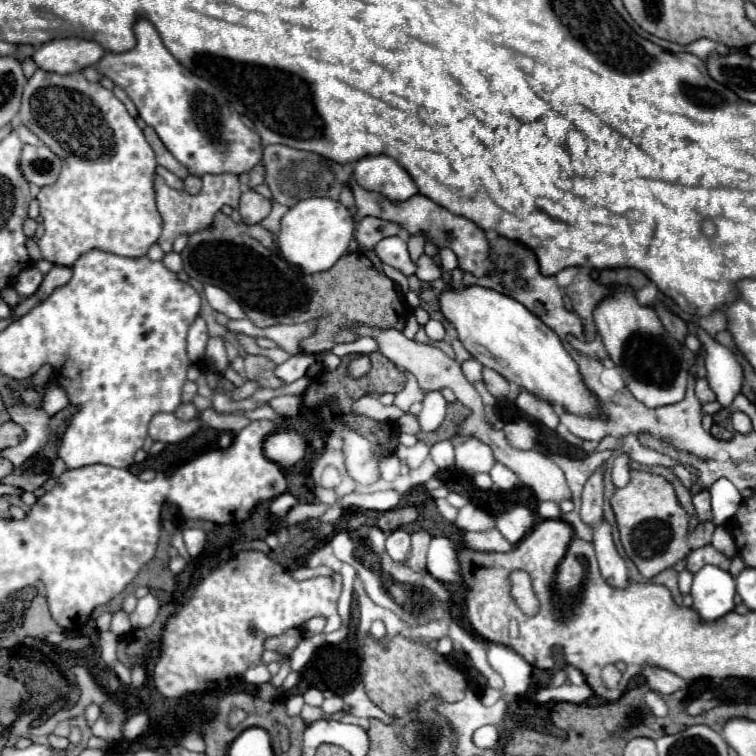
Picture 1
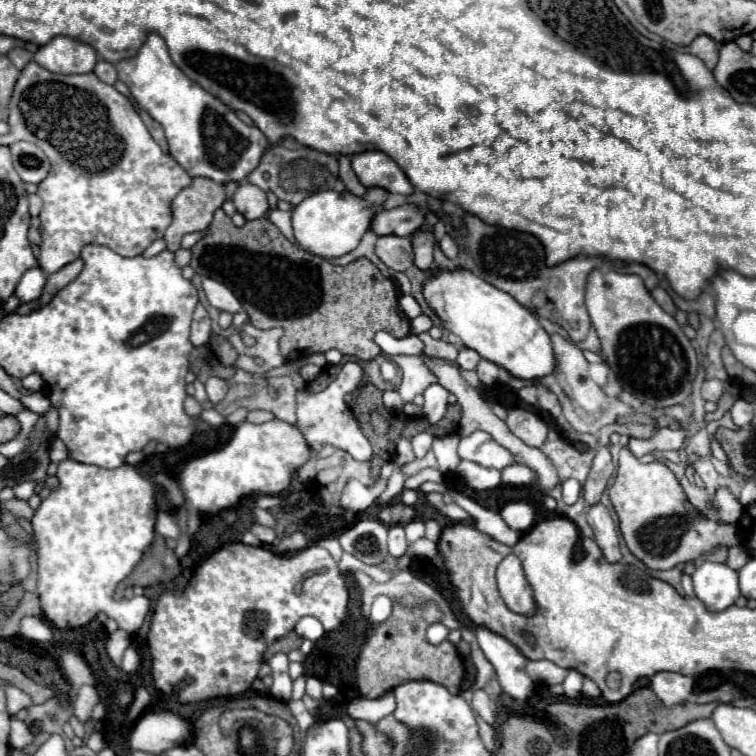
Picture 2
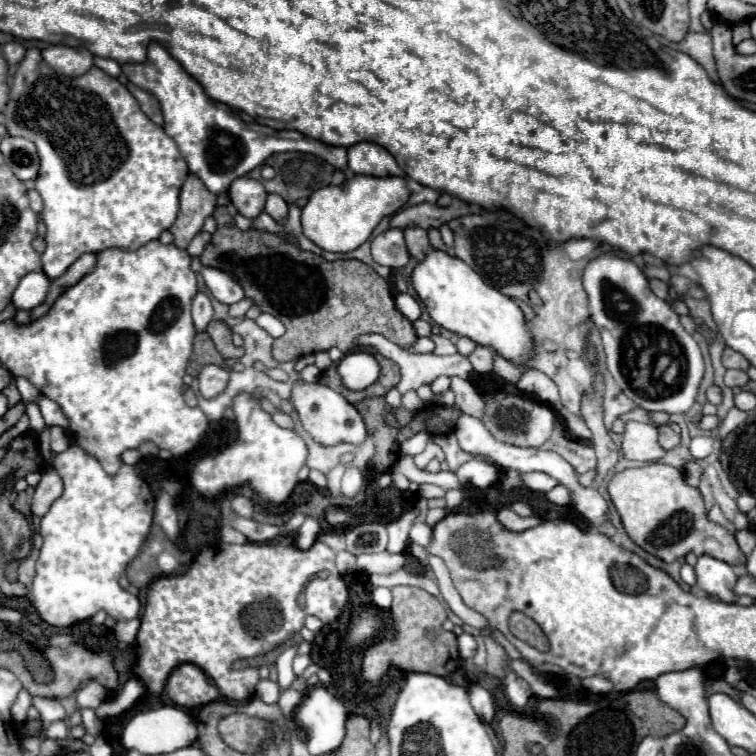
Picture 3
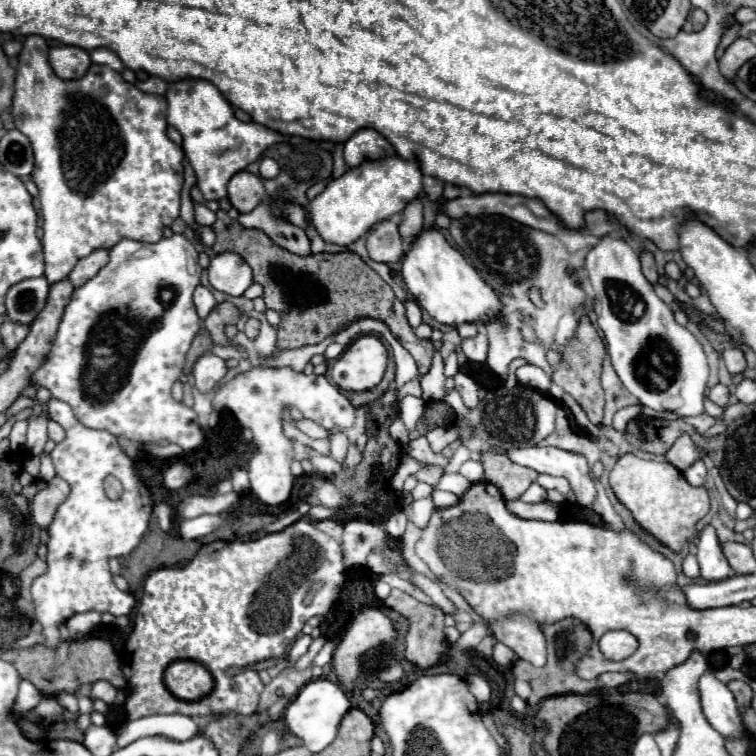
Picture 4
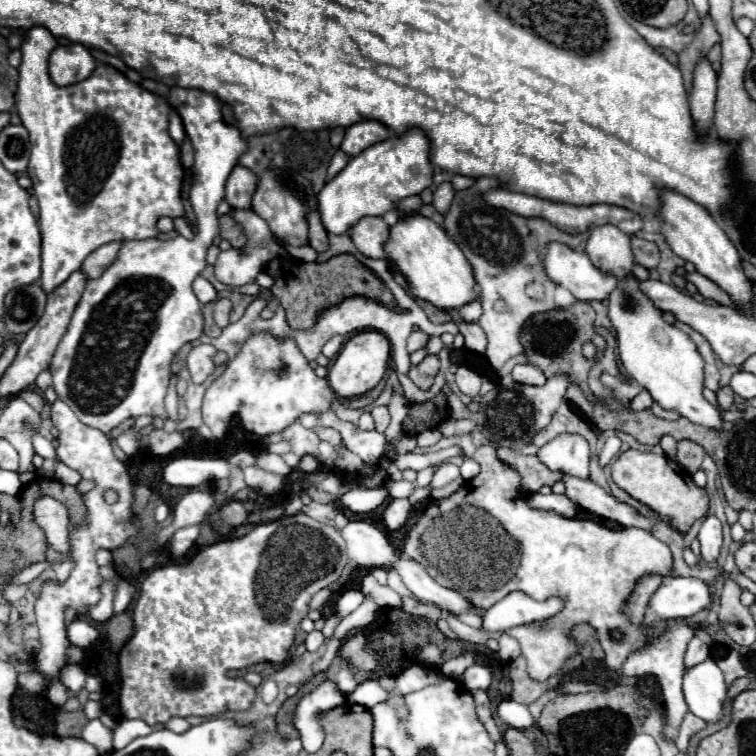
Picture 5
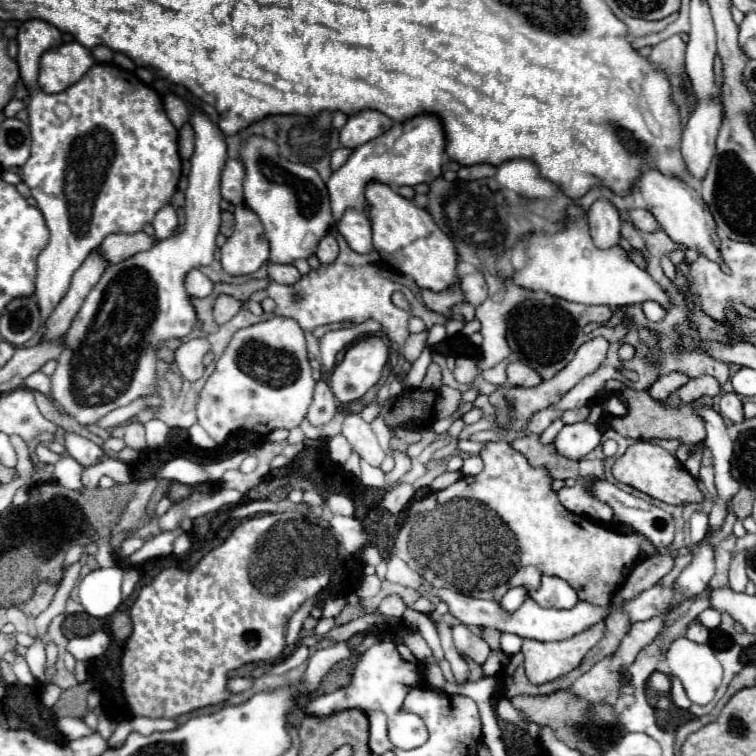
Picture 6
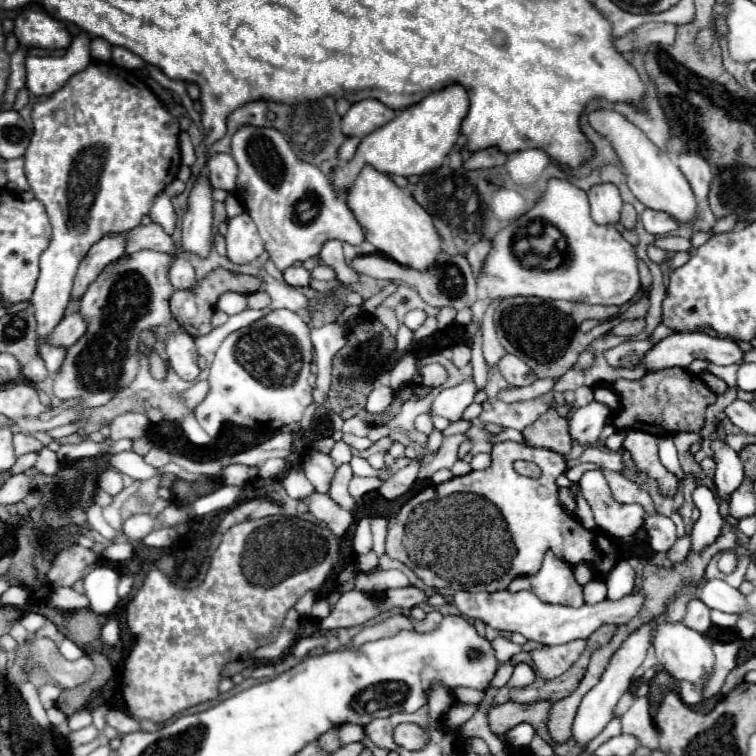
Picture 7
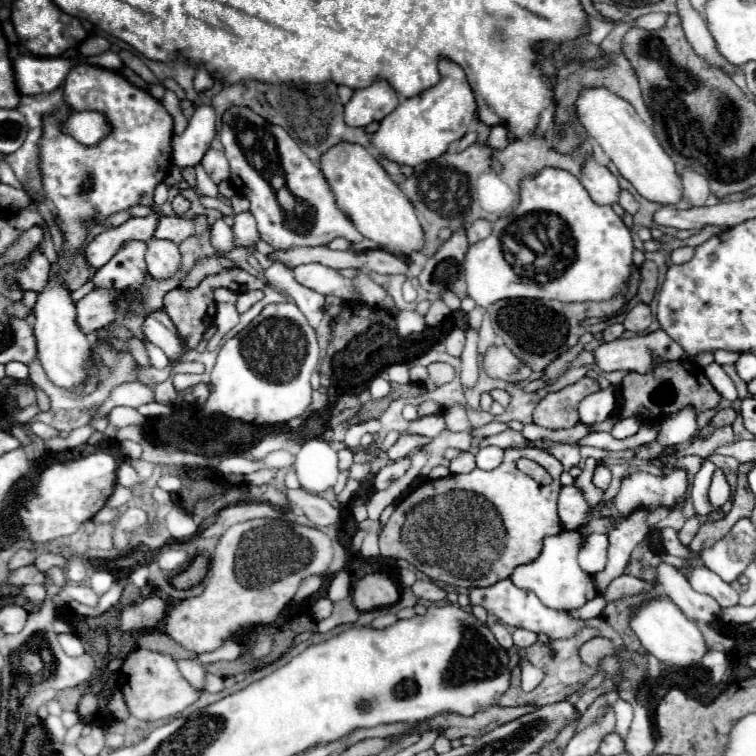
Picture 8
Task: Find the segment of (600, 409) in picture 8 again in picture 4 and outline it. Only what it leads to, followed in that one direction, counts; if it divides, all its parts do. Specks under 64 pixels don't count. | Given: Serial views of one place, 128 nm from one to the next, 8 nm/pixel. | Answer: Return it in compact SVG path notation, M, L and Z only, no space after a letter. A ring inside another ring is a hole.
M532 446L532 448L520 448L508 452L510 460L516 464L524 464L536 472L550 474L550 476L562 476L570 480L576 500L580 506L590 506L596 496L596 486L590 476L588 462L582 454L568 452L554 446Z

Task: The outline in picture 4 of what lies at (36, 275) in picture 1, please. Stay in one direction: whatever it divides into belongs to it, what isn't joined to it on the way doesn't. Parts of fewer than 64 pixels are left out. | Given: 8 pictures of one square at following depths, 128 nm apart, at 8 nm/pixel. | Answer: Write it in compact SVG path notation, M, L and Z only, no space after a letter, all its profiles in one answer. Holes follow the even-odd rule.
M44 276L28 278L14 284L6 294L8 320L18 324L32 324L38 312L44 308L50 284Z

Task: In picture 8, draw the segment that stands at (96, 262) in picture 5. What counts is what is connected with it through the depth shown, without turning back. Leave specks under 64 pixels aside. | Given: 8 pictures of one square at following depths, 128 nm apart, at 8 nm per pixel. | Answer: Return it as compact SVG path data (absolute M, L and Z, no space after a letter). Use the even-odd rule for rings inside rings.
M164 216L154 232L154 236L168 238L176 244L186 240L188 236L200 234L208 230L208 220L206 216L194 216L194 218L184 218L184 216Z

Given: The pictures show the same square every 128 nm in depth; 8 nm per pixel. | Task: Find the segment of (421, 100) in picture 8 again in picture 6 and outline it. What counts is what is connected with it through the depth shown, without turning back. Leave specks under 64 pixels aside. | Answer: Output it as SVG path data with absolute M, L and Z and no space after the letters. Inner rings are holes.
M418 114L404 122L396 122L382 136L358 146L350 158L334 170L328 180L328 194L334 218L338 220L346 208L368 208L364 200L366 184L372 180L396 184L396 186L416 186L420 182L432 182L442 174L442 156L446 152L446 136L442 120L436 114Z

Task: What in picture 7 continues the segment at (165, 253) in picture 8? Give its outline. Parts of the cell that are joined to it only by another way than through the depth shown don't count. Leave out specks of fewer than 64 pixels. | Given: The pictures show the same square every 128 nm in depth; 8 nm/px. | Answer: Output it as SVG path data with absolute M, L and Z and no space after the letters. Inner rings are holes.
M174 256L168 266L168 280L174 288L192 288L196 284L194 268L184 256Z

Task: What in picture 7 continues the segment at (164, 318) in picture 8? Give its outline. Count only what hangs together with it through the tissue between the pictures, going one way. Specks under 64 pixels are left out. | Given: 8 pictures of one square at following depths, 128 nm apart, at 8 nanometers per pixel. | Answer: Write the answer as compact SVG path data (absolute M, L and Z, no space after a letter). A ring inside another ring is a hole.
M186 332L168 334L164 338L164 346L166 346L170 368L184 380L196 380L200 374L200 368L196 364L198 352L194 346L194 338L188 336Z

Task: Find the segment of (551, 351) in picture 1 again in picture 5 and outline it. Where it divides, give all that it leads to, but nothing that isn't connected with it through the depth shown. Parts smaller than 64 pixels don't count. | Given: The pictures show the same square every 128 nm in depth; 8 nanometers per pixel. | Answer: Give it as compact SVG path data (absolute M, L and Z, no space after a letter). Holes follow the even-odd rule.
M414 212L414 216L412 214L402 216L388 230L390 234L388 240L384 242L386 258L392 258L392 262L400 268L410 286L412 296L422 298L440 310L460 308L462 304L476 298L474 274L466 256L460 252L458 244L450 240L448 234L434 220Z

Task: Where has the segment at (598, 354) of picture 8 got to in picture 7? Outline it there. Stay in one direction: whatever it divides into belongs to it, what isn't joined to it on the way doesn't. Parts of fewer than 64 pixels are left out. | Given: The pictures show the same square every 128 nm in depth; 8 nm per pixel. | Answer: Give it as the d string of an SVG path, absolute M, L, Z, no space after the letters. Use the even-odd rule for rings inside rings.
M690 332L690 334L670 334L666 338L662 338L658 344L654 344L644 358L638 364L632 364L630 368L642 366L646 368L646 372L654 372L654 370L662 370L662 368L672 368L672 366L680 366L680 368L688 368L690 362L694 358L706 358L714 364L740 364L742 362L742 350L734 340L724 340L724 338L712 338L708 334L702 332Z

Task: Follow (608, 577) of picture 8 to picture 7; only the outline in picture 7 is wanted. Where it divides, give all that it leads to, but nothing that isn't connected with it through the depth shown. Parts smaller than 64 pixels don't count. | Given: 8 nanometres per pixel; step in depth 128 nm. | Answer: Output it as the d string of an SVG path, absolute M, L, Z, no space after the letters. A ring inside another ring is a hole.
M602 470L586 472L580 478L578 486L594 512L598 528L610 538L618 540L616 542L618 548L632 544L636 532L644 526L646 510L640 504L634 506L618 504L610 494L610 486ZM594 578L594 580L590 580L590 582L584 586L584 600L586 600L588 604L598 604L598 602L602 602L604 598L606 598L606 584L604 584L604 580Z

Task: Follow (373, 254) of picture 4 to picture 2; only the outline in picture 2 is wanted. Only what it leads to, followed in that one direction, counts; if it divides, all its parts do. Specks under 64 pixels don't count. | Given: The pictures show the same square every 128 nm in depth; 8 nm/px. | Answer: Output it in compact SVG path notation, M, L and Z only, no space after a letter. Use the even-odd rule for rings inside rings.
M380 236L376 242L376 256L392 270L404 272L414 264L414 252L410 238L400 236Z

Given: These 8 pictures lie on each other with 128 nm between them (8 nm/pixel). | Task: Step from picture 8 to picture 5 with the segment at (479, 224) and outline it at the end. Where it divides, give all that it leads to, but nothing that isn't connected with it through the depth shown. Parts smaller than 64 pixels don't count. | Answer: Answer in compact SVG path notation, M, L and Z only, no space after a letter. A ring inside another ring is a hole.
M476 298L476 300L472 300L472 302L464 304L464 306L460 306L460 308L458 308L458 314L460 314L460 318L466 320L466 322L476 322L476 320L482 316L480 298Z

